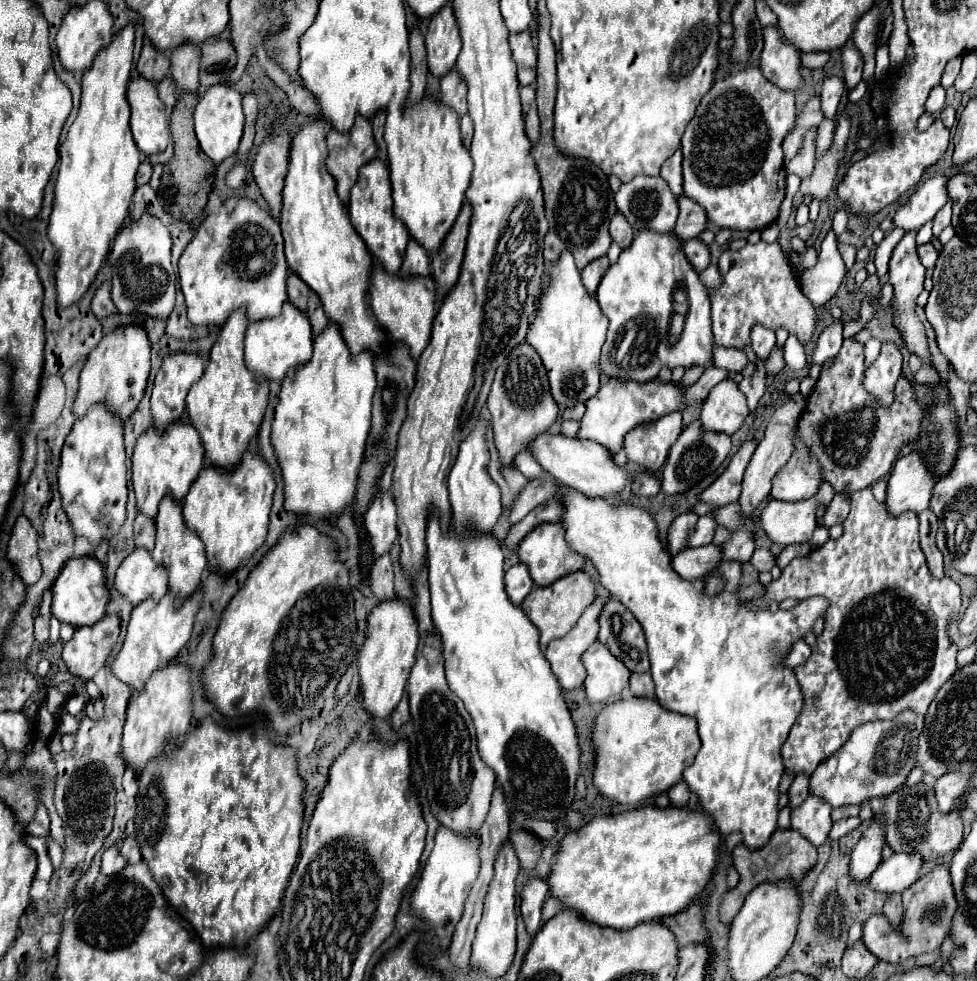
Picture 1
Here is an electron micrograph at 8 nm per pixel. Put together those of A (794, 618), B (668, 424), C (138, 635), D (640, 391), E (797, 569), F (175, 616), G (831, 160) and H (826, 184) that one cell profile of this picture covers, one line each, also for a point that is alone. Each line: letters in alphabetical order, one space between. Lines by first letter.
A
B
C F
D
E
G H

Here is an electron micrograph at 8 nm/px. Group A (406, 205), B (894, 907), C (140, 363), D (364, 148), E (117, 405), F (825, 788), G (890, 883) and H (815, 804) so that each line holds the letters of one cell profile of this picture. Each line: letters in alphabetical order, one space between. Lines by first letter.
A
B
C E
D
F
G
H

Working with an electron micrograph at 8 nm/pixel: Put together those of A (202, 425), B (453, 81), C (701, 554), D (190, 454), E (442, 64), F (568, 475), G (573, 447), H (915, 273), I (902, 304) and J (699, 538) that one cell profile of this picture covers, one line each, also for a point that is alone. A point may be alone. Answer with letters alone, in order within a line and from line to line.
A
B
C
D
E
F G
H I
J

